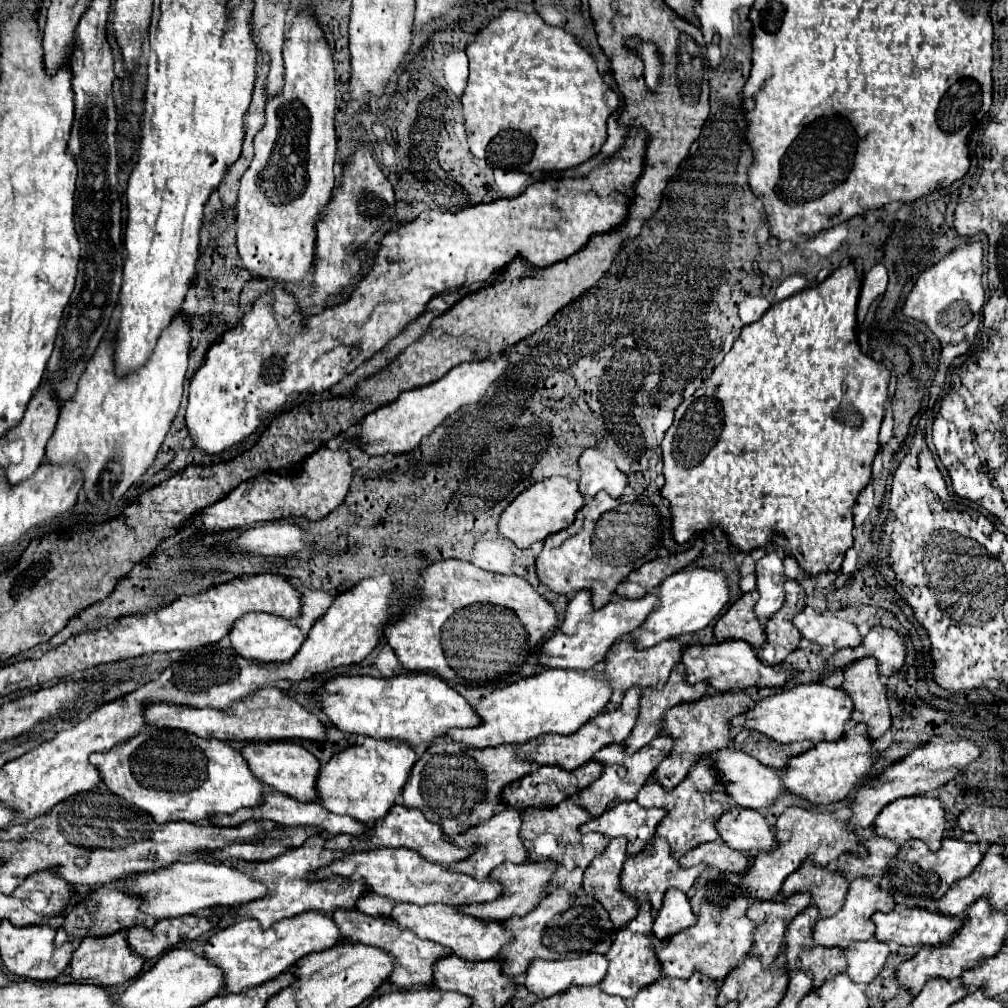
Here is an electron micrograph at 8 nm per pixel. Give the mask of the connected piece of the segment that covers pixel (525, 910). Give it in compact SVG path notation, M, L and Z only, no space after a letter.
M547 860L547 862L525 862L525 864L503 862L489 874L489 878L493 878L493 880L503 884L503 896L499 896L499 900L487 902L487 904L463 906L463 910L471 912L473 916L479 916L481 920L507 920L511 916L529 914L547 896L547 886L551 884L551 878L553 878L555 870L557 870L557 864L553 860Z

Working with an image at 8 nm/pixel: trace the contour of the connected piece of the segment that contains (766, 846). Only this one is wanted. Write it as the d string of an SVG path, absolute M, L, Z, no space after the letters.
M735 806L717 824L721 838L735 850L745 852L771 852L779 844L775 840L775 828L751 808Z

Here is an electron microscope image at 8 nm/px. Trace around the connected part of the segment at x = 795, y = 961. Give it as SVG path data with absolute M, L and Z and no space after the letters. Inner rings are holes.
M807 906L803 912L799 912L791 924L789 924L789 930L787 930L787 940L783 942L785 944L785 950L783 950L783 956L785 956L785 968L787 972L793 972L793 970L801 970L801 968L807 968L807 972L811 972L813 976L813 988L817 988L819 984L823 984L823 980L829 980L831 976L843 972L847 968L847 960L845 960L845 950L839 948L839 946L833 946L833 948L821 948L813 942L813 928L819 920L819 908L817 906Z

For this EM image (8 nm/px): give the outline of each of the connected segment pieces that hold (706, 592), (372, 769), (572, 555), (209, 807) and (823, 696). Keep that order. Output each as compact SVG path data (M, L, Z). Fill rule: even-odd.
M685 568L681 572L675 572L657 590L657 596L661 598L659 606L651 612L647 622L643 622L635 632L631 632L631 638L637 642L639 648L655 646L663 640L697 632L705 628L713 618L721 614L721 610L729 602L729 576L725 570L711 570L711 568Z
M365 738L363 744L347 746L339 750L319 772L319 804L335 814L349 814L355 820L363 820L365 824L383 820L383 816L395 806L397 796L409 780L415 760L415 750L403 740Z
M603 490L577 512L575 522L569 528L547 536L545 546L537 556L537 574L539 580L557 594L591 590L595 608L603 608L611 602L617 586L629 572L657 556L655 540L659 542L659 516L653 512L651 504L641 500L621 502L621 498L611 498ZM651 524L657 526L657 532L643 532Z
M149 728L147 732L141 732L139 736L131 738L131 742L125 742L121 746L115 746L109 752L103 754L91 754L91 764L101 768L101 778L109 786L111 792L117 796L123 796L127 802L143 808L153 816L155 822L165 824L173 820L183 822L207 822L215 812L221 814L233 814L241 806L257 808L265 800L267 786L253 776L247 760L241 756L241 752L233 750L227 742L221 740L203 740L191 732L171 730L171 728Z
M821 682L815 684L799 684L789 690L783 690L781 694L767 696L765 700L759 700L755 708L747 710L743 716L735 718L735 724L731 726L743 726L757 732L763 732L765 736L771 736L773 740L779 740L783 744L791 742L803 742L809 740L813 744L817 742L837 742L845 736L845 726L851 720L853 714L853 700L849 694L845 694L841 688L829 688Z

